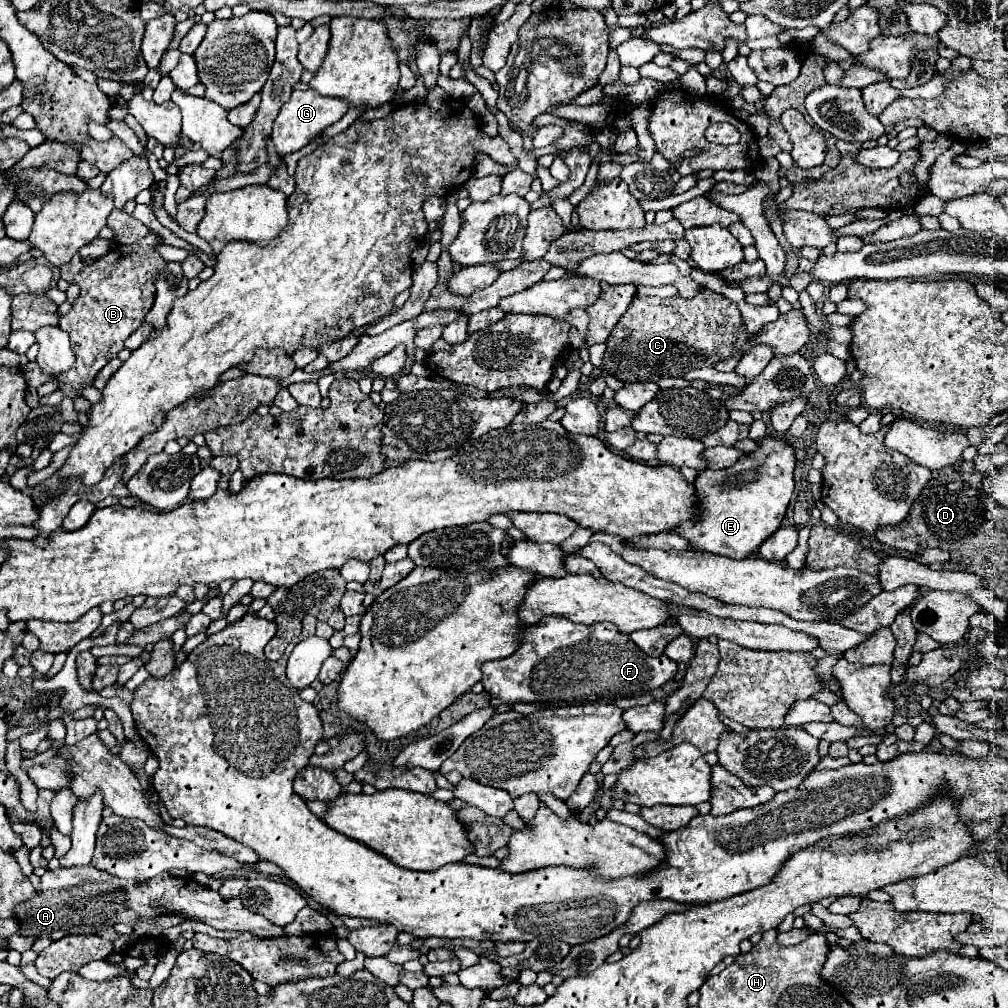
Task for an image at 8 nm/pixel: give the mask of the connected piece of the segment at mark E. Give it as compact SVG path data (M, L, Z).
M763 437L757 443L759 449L747 453L735 465L719 471L703 469L699 473L695 481L697 499L701 503L699 521L681 523L679 529L673 529L673 533L689 539L691 549L745 559L781 527L795 489L795 449L787 441L775 437Z

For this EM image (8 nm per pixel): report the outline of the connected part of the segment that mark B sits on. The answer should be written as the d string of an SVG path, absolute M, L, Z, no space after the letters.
M149 233L145 239L135 245L115 245L121 247L109 251L105 257L93 265L85 265L77 253L67 265L61 267L61 279L79 285L79 297L73 301L73 307L67 315L61 317L59 327L71 335L71 344L76 355L75 365L61 375L43 375L35 363L27 363L23 375L27 385L41 387L47 381L57 379L61 391L73 401L81 397L83 387L91 387L97 373L125 347L123 341L139 329L155 301L155 277L167 265L161 255L153 249L153 243L159 243L155 233Z

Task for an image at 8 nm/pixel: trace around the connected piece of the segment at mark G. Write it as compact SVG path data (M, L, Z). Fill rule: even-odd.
M313 89L293 91L291 99L281 107L275 123L273 123L273 145L279 155L293 153L309 143L311 137L325 131L329 125L337 123L349 109L349 103L343 99L321 97L321 93L313 93Z

